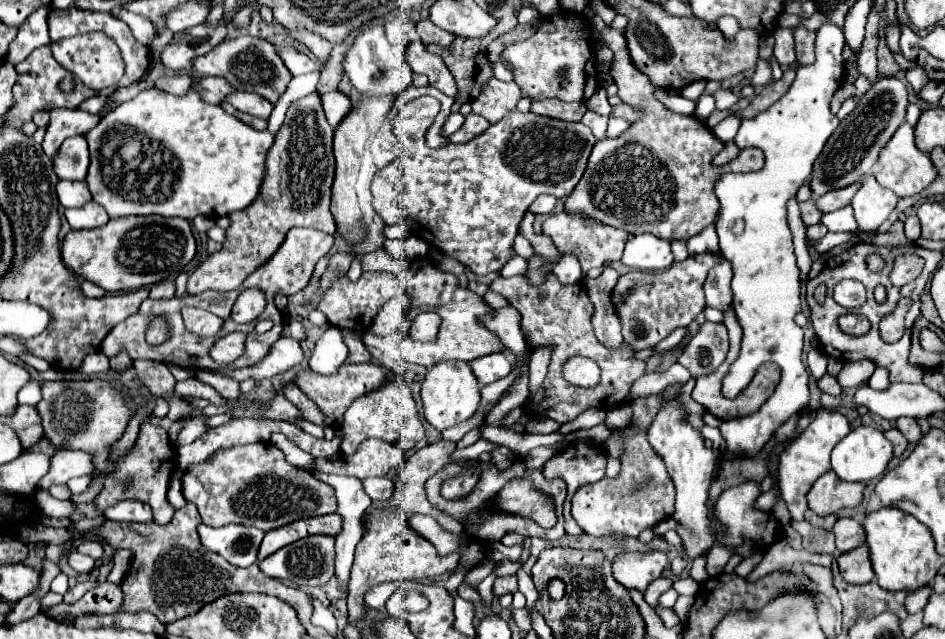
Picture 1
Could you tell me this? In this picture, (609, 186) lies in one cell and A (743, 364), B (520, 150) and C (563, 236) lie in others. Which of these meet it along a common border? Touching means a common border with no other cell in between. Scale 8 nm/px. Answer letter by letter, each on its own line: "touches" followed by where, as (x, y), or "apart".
A: touches (716, 193)
B: touches (585, 168)
C: touches (599, 221)

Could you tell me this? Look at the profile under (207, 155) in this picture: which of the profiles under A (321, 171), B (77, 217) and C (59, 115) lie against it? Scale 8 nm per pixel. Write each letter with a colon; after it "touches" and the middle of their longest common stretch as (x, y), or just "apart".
A: touches (261, 180)
B: touches (103, 207)
C: touches (93, 126)

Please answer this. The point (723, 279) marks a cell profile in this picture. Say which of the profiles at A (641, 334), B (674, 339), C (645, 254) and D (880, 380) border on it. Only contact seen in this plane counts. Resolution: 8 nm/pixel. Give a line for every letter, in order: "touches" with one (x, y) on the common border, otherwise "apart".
A: touches (706, 281)
B: apart
C: apart
D: apart

